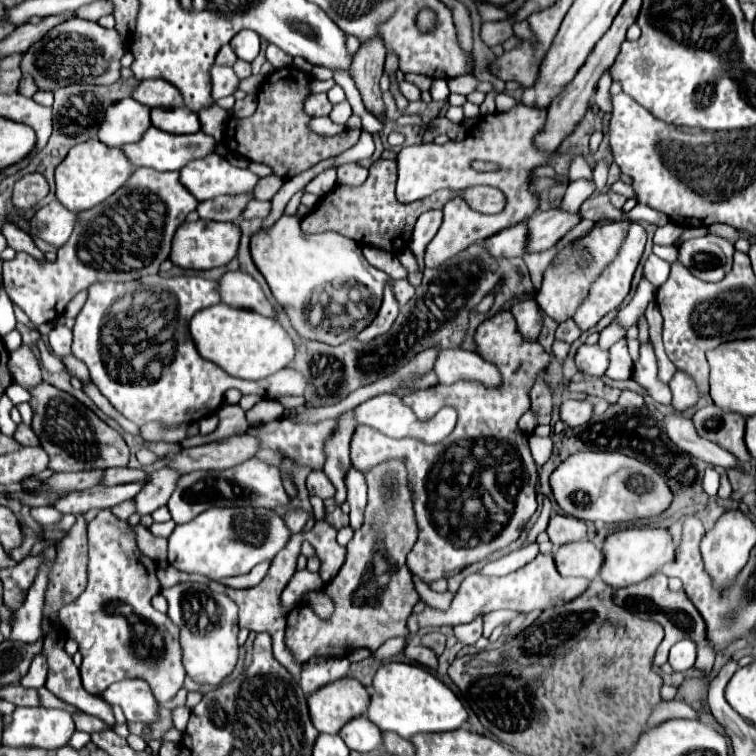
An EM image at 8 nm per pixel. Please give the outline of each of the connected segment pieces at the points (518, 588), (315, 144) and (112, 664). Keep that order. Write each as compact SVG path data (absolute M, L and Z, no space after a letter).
M539 553L531 563L523 565L521 569L505 575L505 577L483 577L479 573L467 575L455 593L451 607L449 609L435 609L435 607L425 607L421 613L413 613L409 617L409 631L415 633L421 627L455 627L461 623L471 623L475 617L485 615L495 609L509 609L509 611L519 611L519 613L529 613L529 611L543 611L545 607L555 607L557 603L567 603L569 599L575 599L585 591L589 585L587 579L565 579L559 575L553 553Z
M293 65L273 71L257 95L259 97L257 111L245 119L237 119L237 117L229 119L225 131L225 145L229 147L229 151L249 161L269 165L273 169L273 175L281 179L291 179L303 173L305 169L313 167L315 163L327 157L335 157L337 153L343 153L349 147L353 147L359 141L361 135L359 129L353 131L345 129L335 137L319 137L309 131L307 127L309 117L303 111L303 99L309 95L307 89L309 81L311 75L303 73L301 69L297 71L297 67Z
M103 509L103 511L101 511L101 521L97 521L97 519L91 521L91 525L89 525L89 569L87 569L87 571L89 571L89 583L87 583L87 589L85 589L85 591L81 593L81 597L77 597L73 603L63 605L63 607L59 609L59 615L57 615L57 617L59 617L61 631L65 633L67 639L75 639L75 641L77 641L79 653L83 655L83 663L81 663L79 667L79 672L81 679L83 679L83 687L85 687L87 693L99 695L99 693L105 691L111 683L121 681L121 679L143 679L143 681L149 683L149 687L151 687L153 697L157 699L157 703L165 703L165 701L173 699L173 697L177 695L177 691L183 687L183 681L185 681L185 667L183 667L183 661L181 661L183 649L181 649L181 643L179 643L179 627L173 625L173 621L171 621L165 613L159 613L159 611L153 609L153 605L151 605L151 597L157 595L159 589L161 589L161 587L159 587L159 579L157 579L157 575L155 575L155 569L157 569L155 561L151 561L149 557L145 557L145 555L137 549L135 537L133 537L133 533L131 533L127 521L117 521L117 517L113 517L113 513L111 513L109 509Z

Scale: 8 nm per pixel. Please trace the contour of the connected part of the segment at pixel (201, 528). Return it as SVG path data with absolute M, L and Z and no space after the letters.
M211 507L189 523L177 525L169 537L169 563L179 571L223 579L249 573L255 565L271 561L291 539L291 529L273 509Z

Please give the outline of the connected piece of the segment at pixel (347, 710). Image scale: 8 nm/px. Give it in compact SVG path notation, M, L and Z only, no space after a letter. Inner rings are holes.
M345 677L315 691L309 697L309 713L319 733L337 735L345 723L365 715L369 701L367 689L359 681Z

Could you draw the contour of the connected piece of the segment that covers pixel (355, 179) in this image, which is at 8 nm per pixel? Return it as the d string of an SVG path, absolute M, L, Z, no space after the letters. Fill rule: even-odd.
M347 163L337 169L337 185L363 185L367 179L367 169L357 163Z

